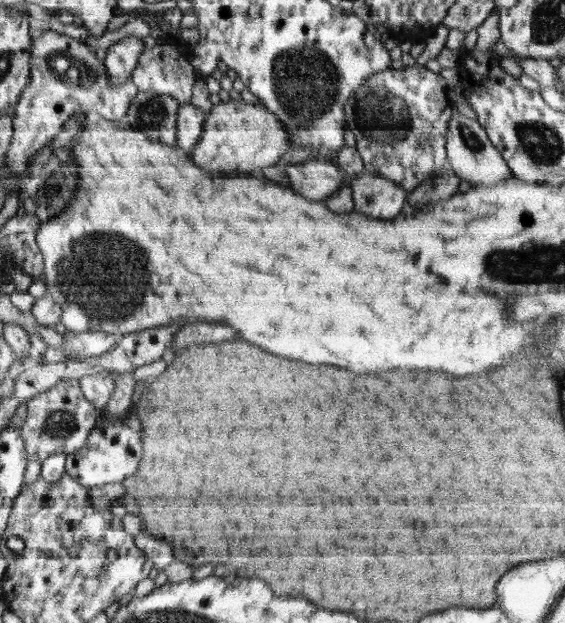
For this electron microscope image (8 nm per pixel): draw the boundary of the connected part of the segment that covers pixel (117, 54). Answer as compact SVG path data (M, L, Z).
M130 36L113 43L102 53L111 85L122 85L132 78L145 49L141 38Z

